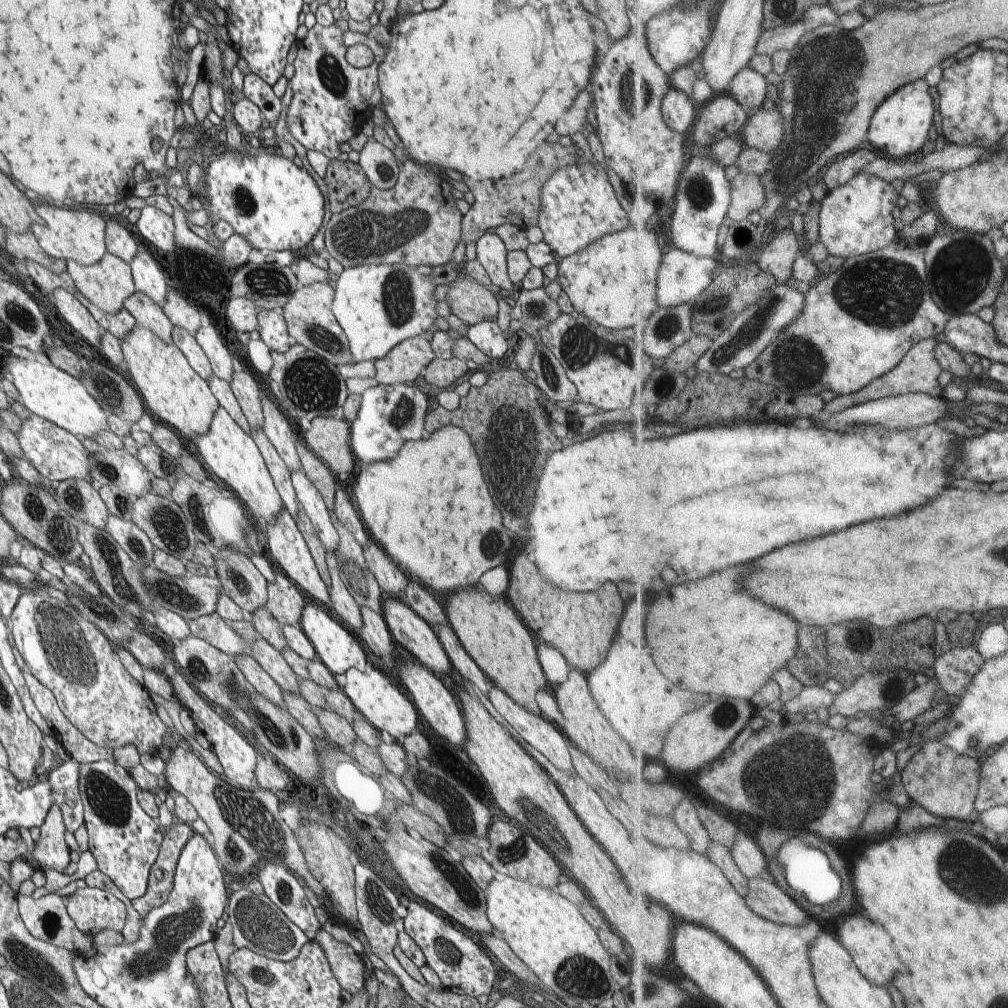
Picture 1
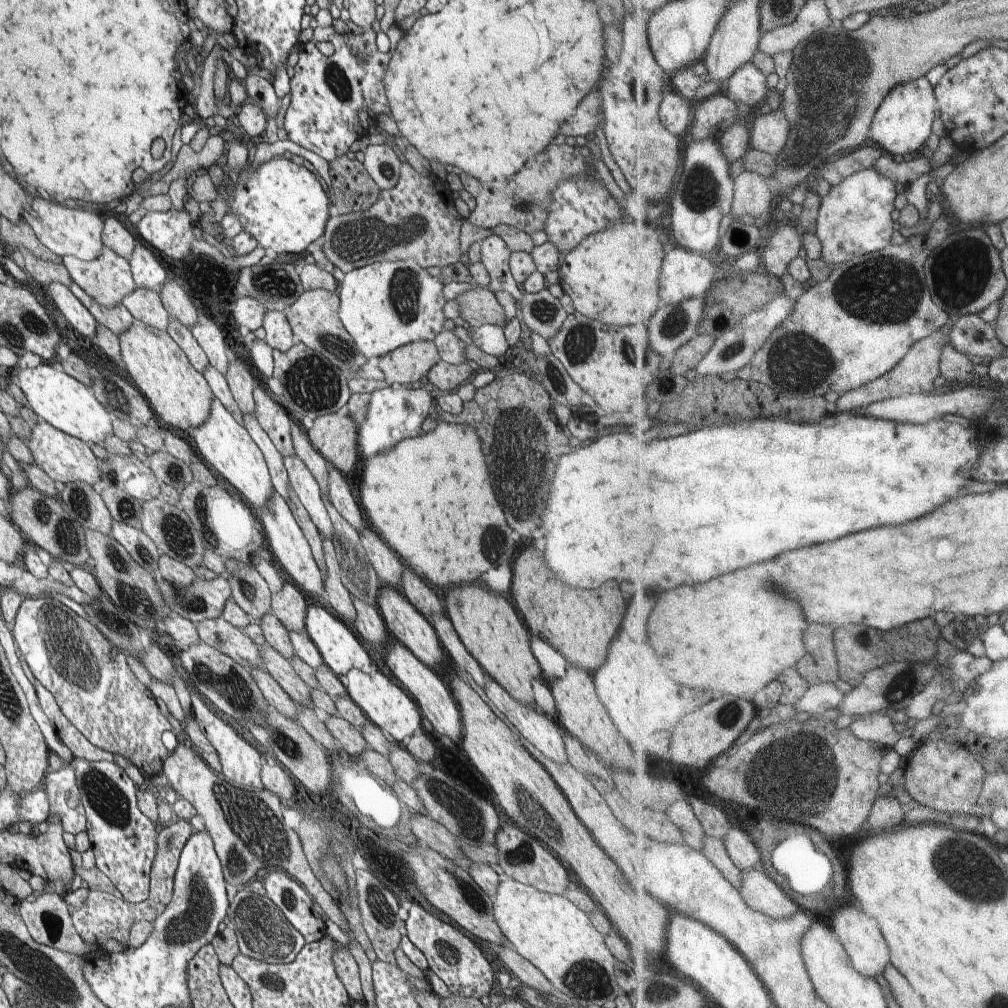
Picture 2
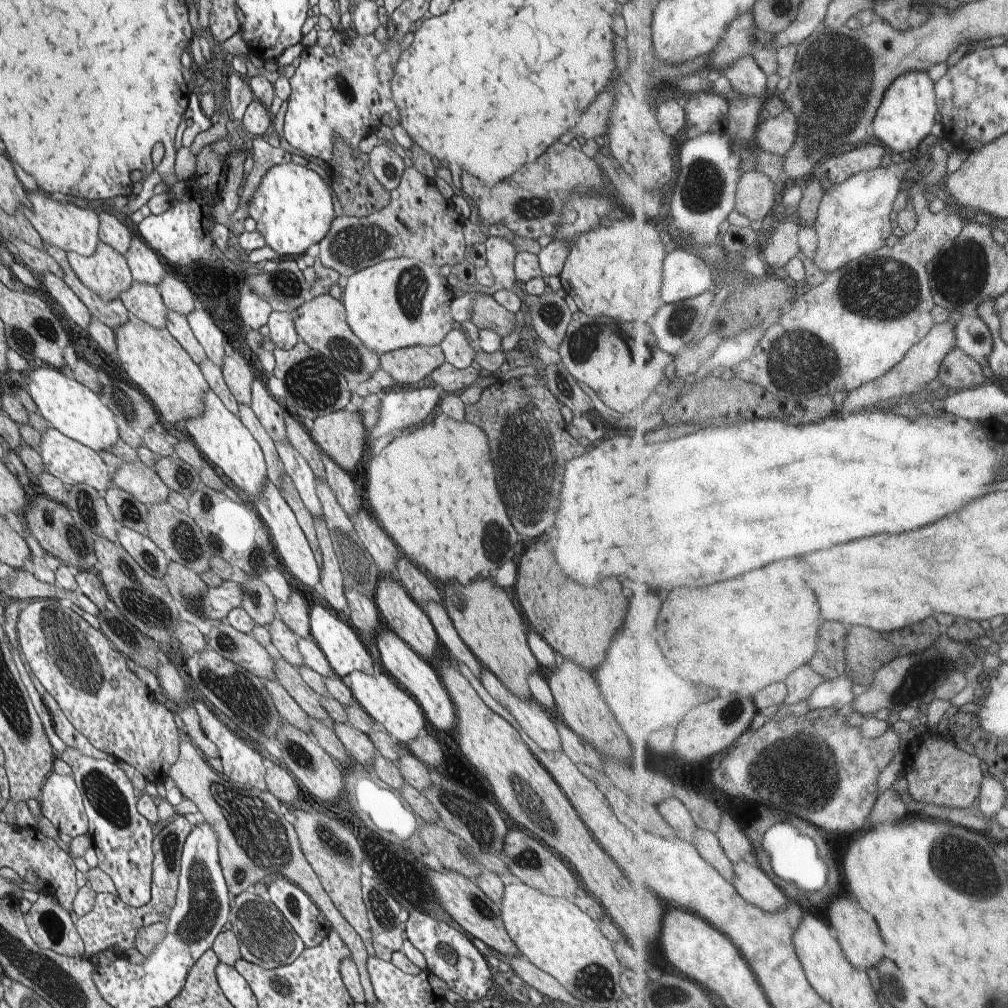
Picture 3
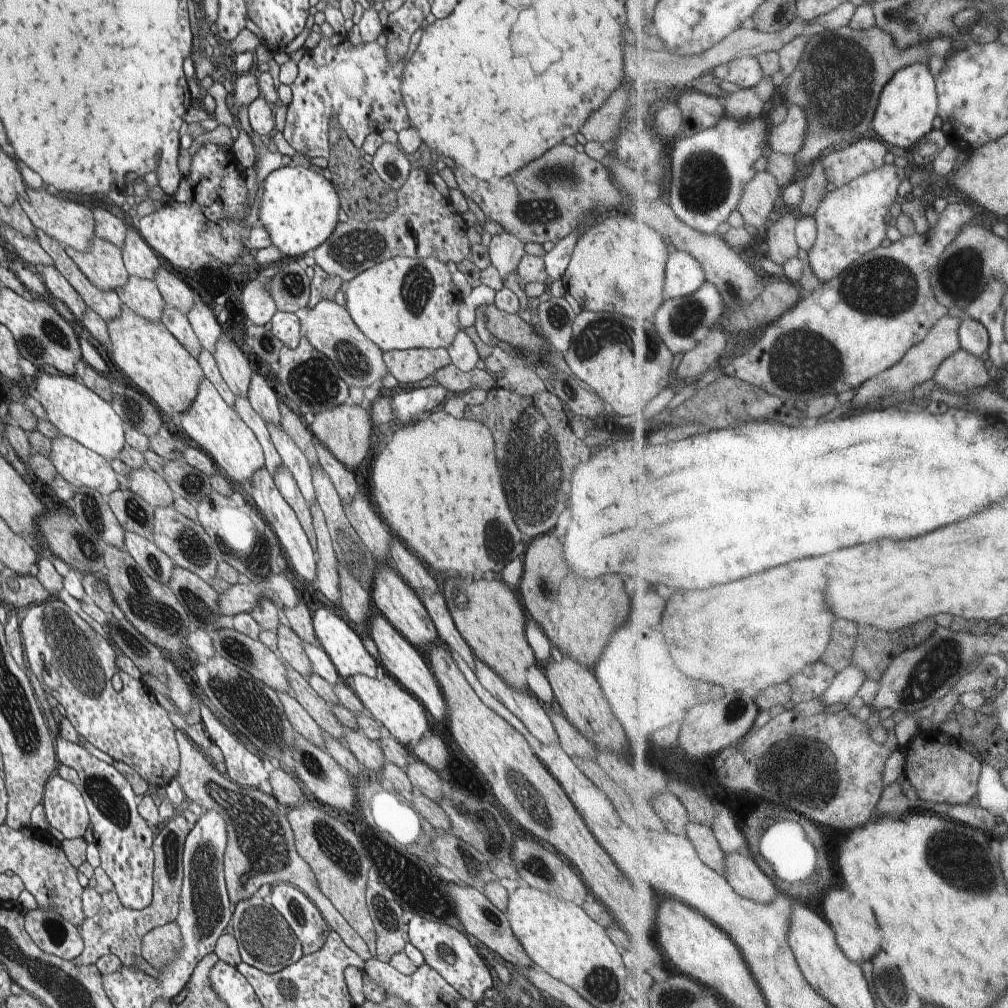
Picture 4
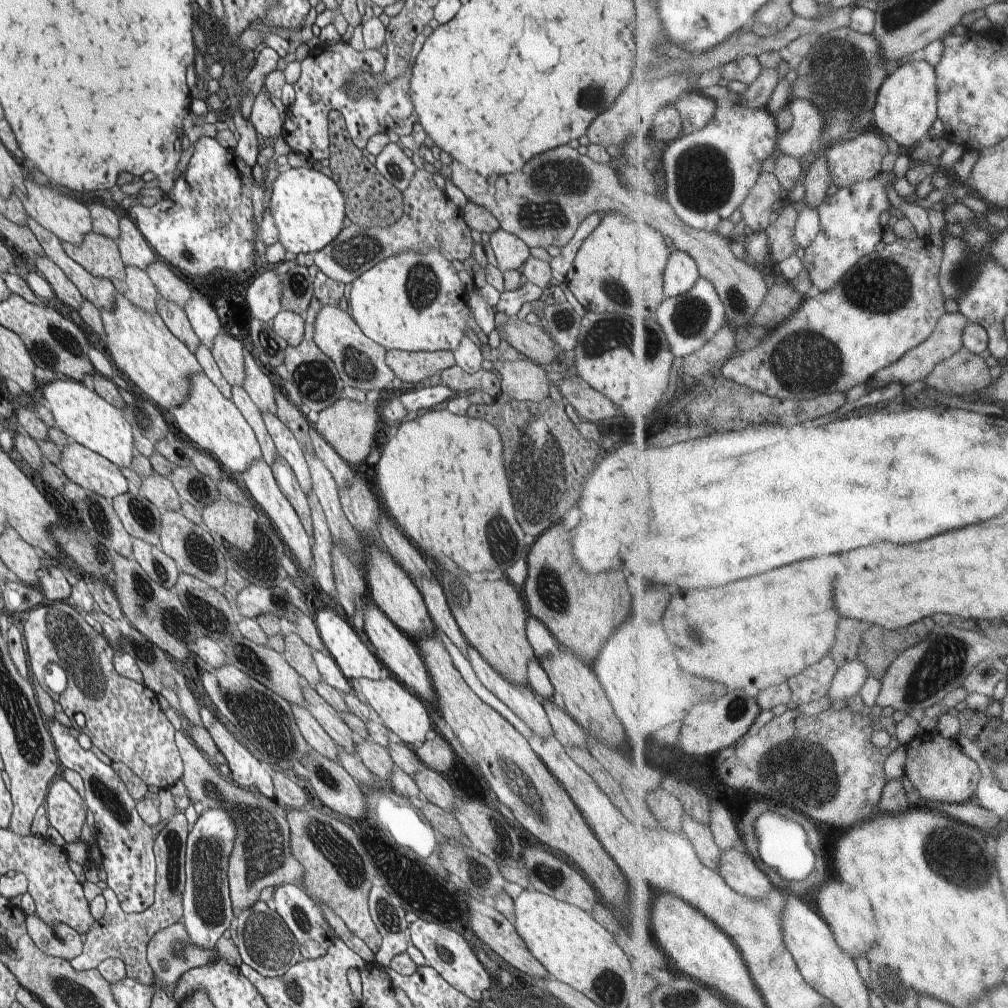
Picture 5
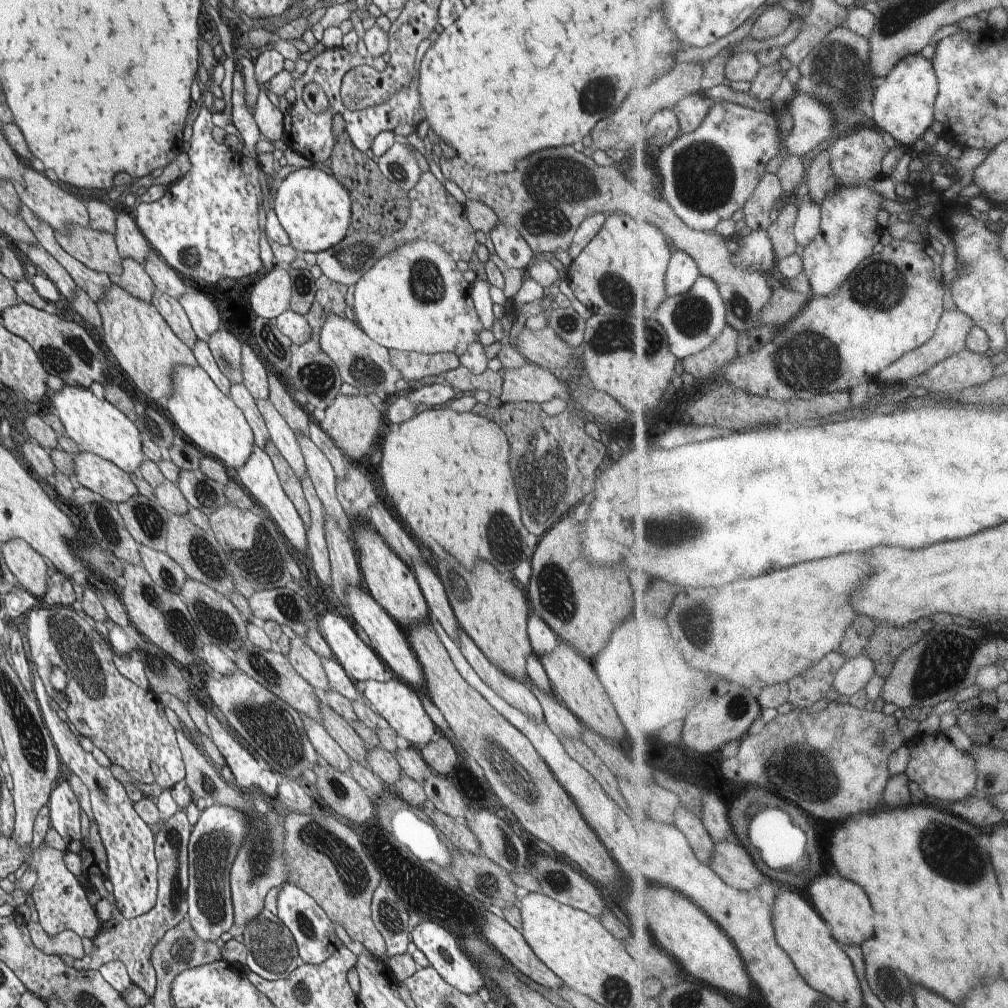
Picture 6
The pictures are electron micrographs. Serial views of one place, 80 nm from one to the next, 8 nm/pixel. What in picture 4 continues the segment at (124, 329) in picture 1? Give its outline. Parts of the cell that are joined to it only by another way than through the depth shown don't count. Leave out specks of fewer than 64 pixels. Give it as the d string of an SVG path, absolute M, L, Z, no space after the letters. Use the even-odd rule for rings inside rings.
M35 230L36 239L40 246L52 258L54 266L62 276L76 289L86 306L97 312L105 321L121 316L122 302L116 290L102 290L94 284L78 268L78 265L66 254L65 247L43 230Z

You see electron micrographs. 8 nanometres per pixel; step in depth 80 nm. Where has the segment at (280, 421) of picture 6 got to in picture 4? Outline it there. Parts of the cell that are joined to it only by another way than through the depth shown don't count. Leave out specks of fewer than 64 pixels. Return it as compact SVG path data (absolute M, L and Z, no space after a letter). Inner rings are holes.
M268 423L267 429L278 454L281 456L282 464L286 465L286 468L292 473L304 498L309 504L316 502L313 472L311 471L312 464L310 464L306 455L298 448L298 445L288 436L281 425Z

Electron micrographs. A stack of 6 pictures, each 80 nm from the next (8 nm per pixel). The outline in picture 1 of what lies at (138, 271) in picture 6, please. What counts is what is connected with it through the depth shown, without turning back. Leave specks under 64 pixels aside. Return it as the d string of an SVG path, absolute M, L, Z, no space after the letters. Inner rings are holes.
M136 291L123 302L123 307L132 314L138 325L153 330L162 340L172 342L173 324L159 305L147 294Z

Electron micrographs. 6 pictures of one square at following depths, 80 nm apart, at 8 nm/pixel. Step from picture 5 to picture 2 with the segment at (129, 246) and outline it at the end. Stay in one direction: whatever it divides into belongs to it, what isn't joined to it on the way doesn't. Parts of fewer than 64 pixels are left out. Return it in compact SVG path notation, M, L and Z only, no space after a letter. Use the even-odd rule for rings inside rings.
M135 241L134 250L127 261L130 263L137 286L160 294L166 280L166 272L164 266L154 256L154 252L146 248L142 242Z

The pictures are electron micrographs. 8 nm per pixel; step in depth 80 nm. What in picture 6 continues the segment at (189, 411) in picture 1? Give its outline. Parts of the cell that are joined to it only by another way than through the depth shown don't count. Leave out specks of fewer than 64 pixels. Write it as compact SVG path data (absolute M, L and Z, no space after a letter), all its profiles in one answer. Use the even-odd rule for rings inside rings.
M112 282L105 291L103 302L98 300L96 303L101 316L102 342L136 388L163 406L172 394L175 366L196 366L196 357L191 348L174 334L153 303L132 296L132 293Z

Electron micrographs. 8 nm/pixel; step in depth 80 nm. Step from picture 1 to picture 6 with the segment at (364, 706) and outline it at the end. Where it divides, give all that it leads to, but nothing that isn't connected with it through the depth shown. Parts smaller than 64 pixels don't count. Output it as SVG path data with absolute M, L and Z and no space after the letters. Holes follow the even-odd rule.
M395 677L389 682L369 680L360 685L360 692L362 699L367 701L370 707L380 714L398 735L404 736L415 747L427 745L439 733L437 726L424 711L418 694L408 686L408 683Z

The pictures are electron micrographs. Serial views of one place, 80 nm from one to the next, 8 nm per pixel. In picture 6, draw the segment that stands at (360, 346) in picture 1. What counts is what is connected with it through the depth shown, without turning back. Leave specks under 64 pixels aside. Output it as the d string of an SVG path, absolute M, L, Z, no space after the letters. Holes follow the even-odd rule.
M412 240L385 254L354 285L355 321L373 341L388 350L425 355L454 353L461 357L470 345L480 342L478 334L484 330L470 298L471 285L443 246L430 240Z

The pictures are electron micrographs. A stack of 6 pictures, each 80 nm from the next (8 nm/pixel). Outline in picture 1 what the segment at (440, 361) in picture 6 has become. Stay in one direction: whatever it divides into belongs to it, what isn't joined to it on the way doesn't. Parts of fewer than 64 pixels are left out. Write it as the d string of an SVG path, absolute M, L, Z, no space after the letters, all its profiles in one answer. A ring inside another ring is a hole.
M424 336L412 337L375 360L375 378L382 385L414 382L435 358L430 341Z

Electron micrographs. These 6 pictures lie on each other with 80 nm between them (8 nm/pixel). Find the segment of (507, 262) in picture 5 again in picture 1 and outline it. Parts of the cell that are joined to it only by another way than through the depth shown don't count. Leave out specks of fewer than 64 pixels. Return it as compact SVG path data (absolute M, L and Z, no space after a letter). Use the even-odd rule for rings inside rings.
M484 233L477 240L477 258L490 277L492 288L497 292L502 288L512 290L514 283L507 271L507 254L502 239L496 234Z

